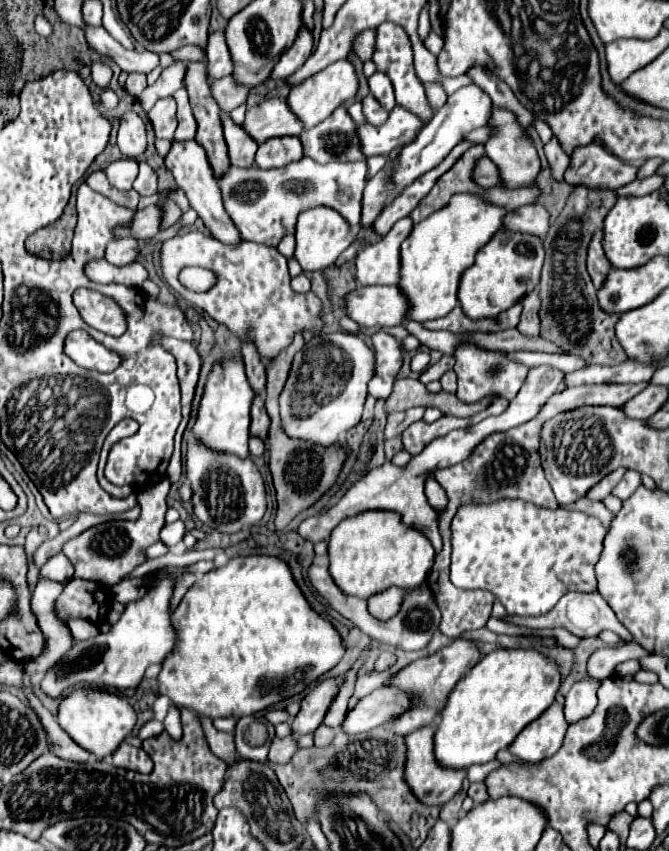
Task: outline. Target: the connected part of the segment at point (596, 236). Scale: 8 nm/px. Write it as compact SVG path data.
M601 231L593 233L593 241L589 243L589 253L587 253L587 269L589 269L589 275L593 279L593 285L597 285L597 289L603 285L605 275L611 271L611 265L603 255L601 239L603 239Z

